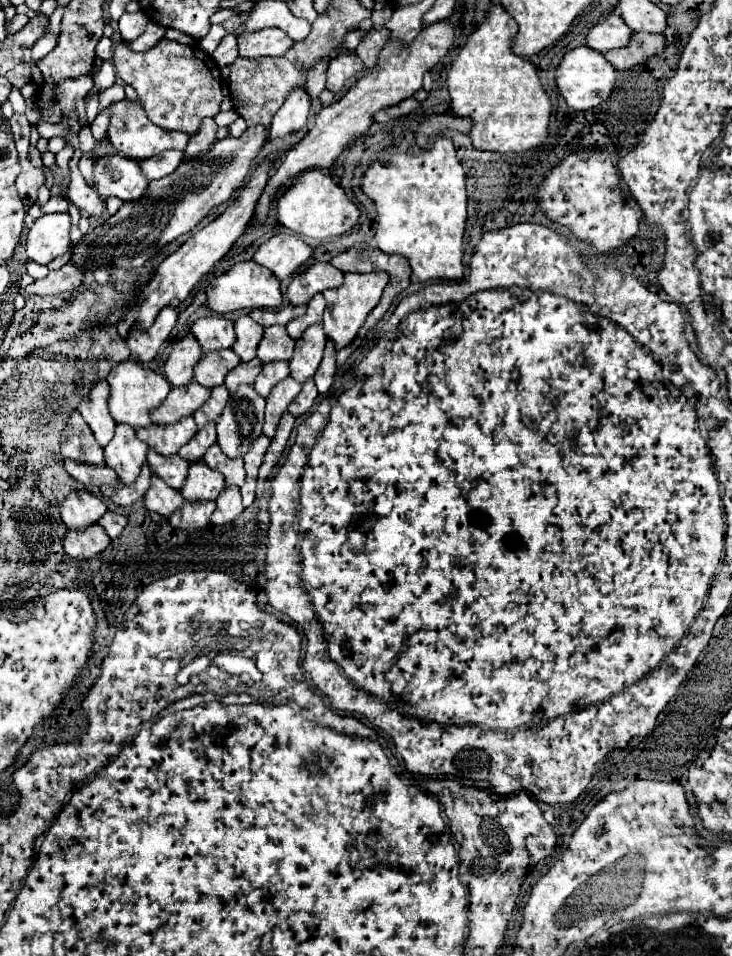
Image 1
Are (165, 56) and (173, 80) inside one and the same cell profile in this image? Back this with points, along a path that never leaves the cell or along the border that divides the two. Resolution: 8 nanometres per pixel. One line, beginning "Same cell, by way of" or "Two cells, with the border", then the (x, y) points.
Same cell, by way of (160, 73)

